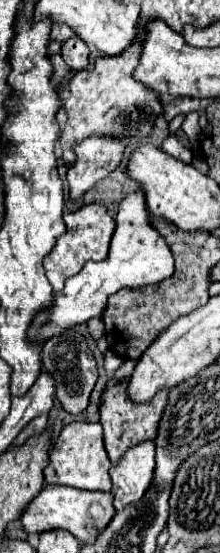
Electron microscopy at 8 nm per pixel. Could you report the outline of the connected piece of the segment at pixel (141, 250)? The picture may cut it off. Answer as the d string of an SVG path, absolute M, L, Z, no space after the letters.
M132 191L124 197L124 201L118 207L116 213L116 231L110 243L108 257L102 261L90 261L82 271L66 281L66 287L54 295L54 307L52 313L42 313L34 319L34 327L28 331L28 337L44 343L46 339L60 335L72 325L84 323L92 317L100 317L106 309L106 301L112 293L130 287L146 287L162 283L166 277L174 273L174 257L162 235L150 227L150 211L146 207L146 197L142 197L142 191Z

